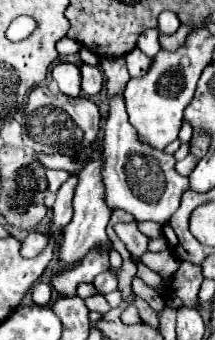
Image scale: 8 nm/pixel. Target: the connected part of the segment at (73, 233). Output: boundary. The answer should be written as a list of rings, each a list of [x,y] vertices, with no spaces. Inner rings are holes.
[[[98,157],[94,161],[90,161],[80,173],[80,181],[76,187],[76,195],[74,195],[74,217],[70,221],[70,225],[64,229],[64,237],[62,237],[62,245],[60,245],[60,255],[58,255],[58,263],[60,267],[72,267],[76,263],[80,263],[92,249],[100,249],[100,251],[110,251],[110,241],[106,237],[106,225],[110,221],[112,209],[108,205],[104,205],[104,183],[100,181],[100,165],[104,165],[104,159]]]

